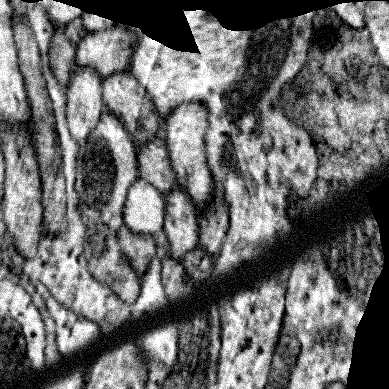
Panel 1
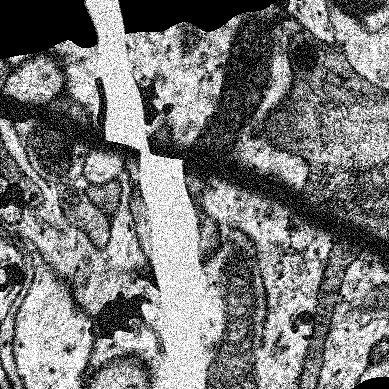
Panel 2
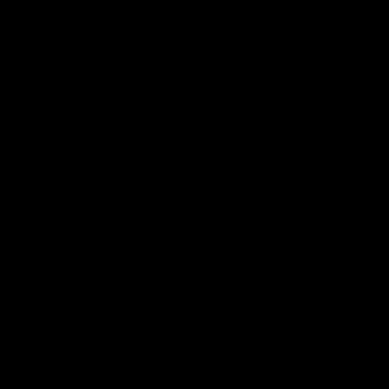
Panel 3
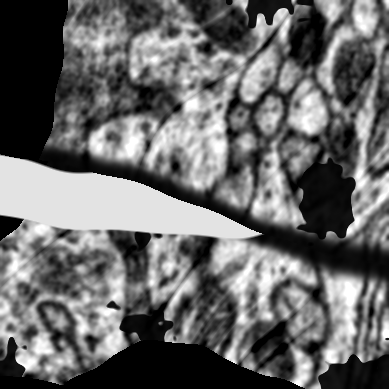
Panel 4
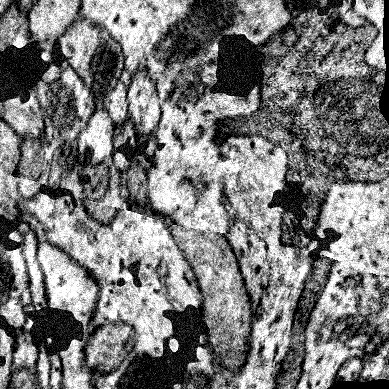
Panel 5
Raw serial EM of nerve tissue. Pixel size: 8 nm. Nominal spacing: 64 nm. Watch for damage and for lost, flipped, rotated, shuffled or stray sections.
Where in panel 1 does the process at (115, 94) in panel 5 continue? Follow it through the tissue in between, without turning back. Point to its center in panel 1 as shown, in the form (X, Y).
(154, 161)

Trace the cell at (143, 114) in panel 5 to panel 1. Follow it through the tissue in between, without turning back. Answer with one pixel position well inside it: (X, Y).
(186, 125)

